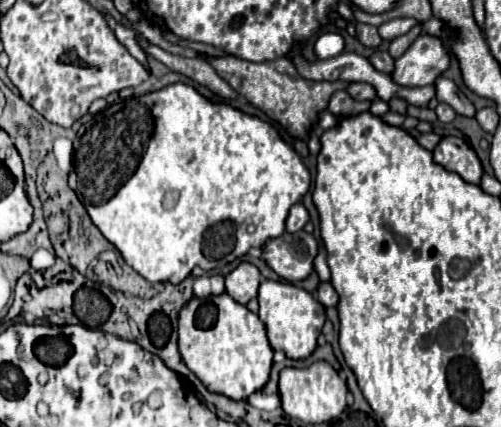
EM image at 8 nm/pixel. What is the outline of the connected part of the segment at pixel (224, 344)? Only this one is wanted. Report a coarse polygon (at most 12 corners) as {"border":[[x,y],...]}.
{"border":[[225,292],[179,314],[179,352],[209,392],[269,380],[259,316]]}

